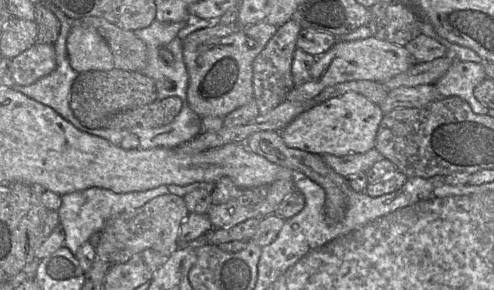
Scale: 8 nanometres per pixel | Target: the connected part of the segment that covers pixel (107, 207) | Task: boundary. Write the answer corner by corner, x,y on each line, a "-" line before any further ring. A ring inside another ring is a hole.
161,185
146,191
115,193
108,189
92,187
61,196
61,205
57,210
60,226
65,232
64,246
73,254
94,234
100,234
106,222
123,213
132,211
146,204
151,199
167,194
167,185

